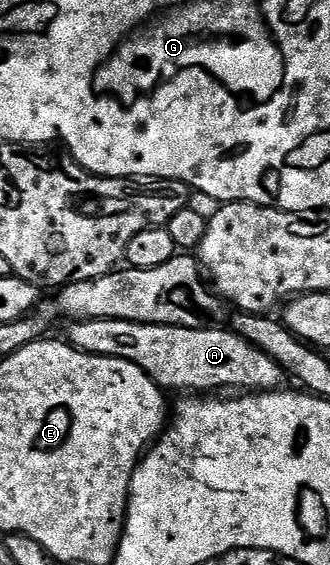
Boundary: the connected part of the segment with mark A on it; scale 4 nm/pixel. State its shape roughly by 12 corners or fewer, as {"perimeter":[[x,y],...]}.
{"perimeter":[[69,324],[71,347],[134,363],[178,393],[283,386],[232,329]]}

